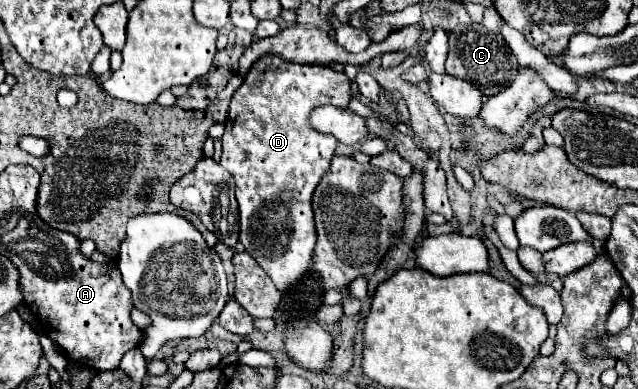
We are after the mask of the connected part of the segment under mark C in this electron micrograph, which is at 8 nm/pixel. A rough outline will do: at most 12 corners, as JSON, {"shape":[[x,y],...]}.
{"shape":[[480,23],[450,31],[446,73],[492,97],[518,61]]}

